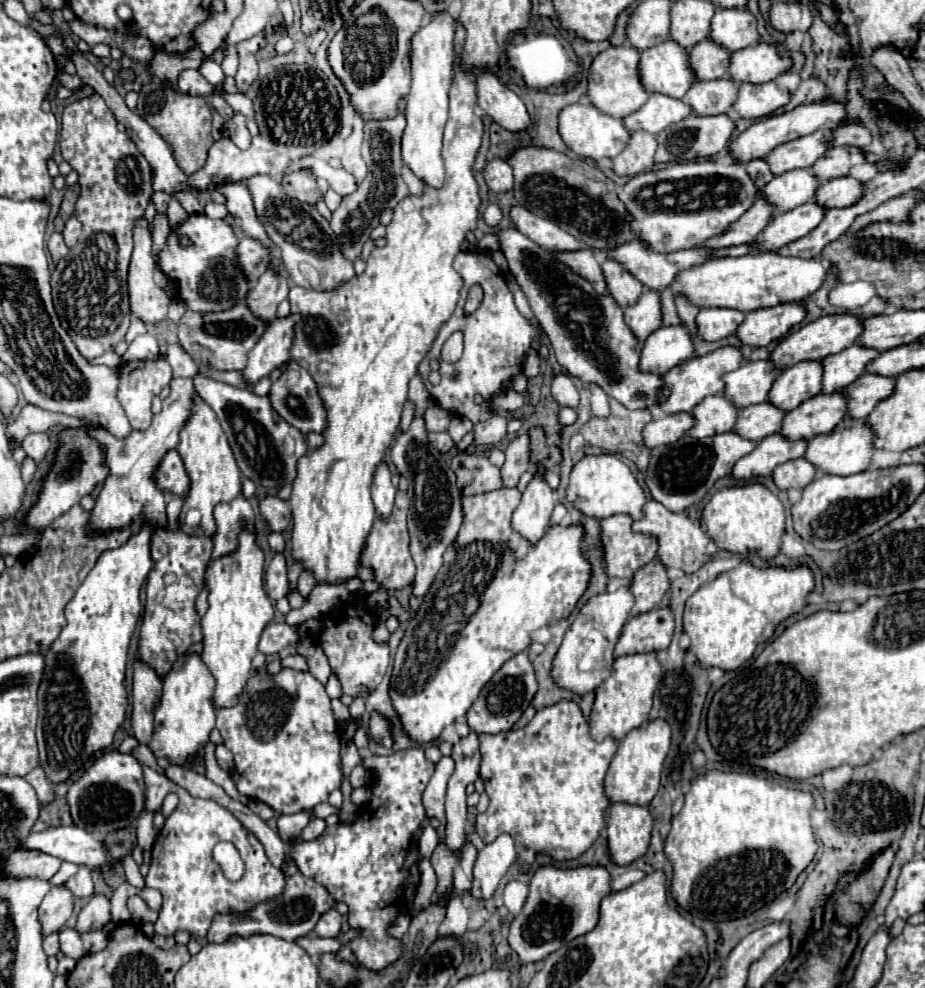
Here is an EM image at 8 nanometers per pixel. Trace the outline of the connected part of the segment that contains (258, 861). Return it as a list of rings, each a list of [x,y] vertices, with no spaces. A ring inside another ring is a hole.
[[[180,788],[176,794],[180,802],[166,818],[164,830],[160,830],[152,846],[152,862],[146,876],[146,886],[160,890],[164,898],[160,916],[154,924],[156,934],[172,936],[176,930],[186,930],[194,938],[204,938],[212,918],[218,912],[244,912],[256,902],[282,894],[284,874],[270,864],[262,844],[254,836],[248,836],[248,830],[228,808],[216,804],[214,800],[194,798],[184,788]],[[218,842],[232,842],[240,852],[246,866],[242,880],[230,882],[226,876],[218,874],[218,864],[212,856],[212,848]]]

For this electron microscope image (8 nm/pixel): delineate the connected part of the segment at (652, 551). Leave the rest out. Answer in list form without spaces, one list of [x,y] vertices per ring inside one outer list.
[[[614,514],[600,522],[608,576],[632,578],[638,568],[644,568],[656,558],[658,540],[650,534],[634,532],[632,524],[634,520],[626,514]]]

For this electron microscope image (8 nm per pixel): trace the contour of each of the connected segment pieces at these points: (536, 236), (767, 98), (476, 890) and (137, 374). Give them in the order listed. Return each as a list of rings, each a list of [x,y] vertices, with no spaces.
[[[522,206],[512,208],[510,210],[510,216],[512,216],[514,226],[522,234],[526,234],[532,242],[536,242],[538,246],[546,248],[552,254],[580,250],[580,242],[574,236],[570,236],[566,230],[558,228],[554,222],[544,220],[540,216],[534,216],[532,212],[528,212]]]
[[[776,82],[740,84],[738,100],[734,102],[734,110],[742,118],[762,118],[786,106],[788,100],[790,100],[790,92],[780,90]]]
[[[500,834],[494,842],[486,844],[474,862],[474,878],[470,894],[474,898],[486,900],[498,888],[498,882],[516,862],[516,840],[510,834]]]
[[[166,358],[130,362],[120,370],[118,402],[124,406],[128,422],[134,430],[146,430],[152,422],[152,398],[160,394],[172,376],[172,368]]]

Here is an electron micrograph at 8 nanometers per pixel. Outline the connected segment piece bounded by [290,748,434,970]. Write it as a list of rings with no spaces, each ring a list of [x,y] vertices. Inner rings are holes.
[[[406,748],[406,750],[394,752],[390,756],[366,756],[364,768],[376,770],[378,780],[372,786],[372,800],[366,806],[362,806],[356,822],[354,824],[328,826],[320,838],[310,840],[310,842],[294,842],[290,848],[290,856],[294,858],[294,862],[298,864],[298,868],[304,876],[314,878],[322,886],[326,886],[328,892],[336,900],[348,904],[348,908],[350,908],[348,910],[348,924],[352,928],[362,930],[360,938],[348,942],[344,948],[340,948],[340,952],[336,956],[340,960],[364,964],[366,968],[372,968],[372,970],[382,970],[386,964],[394,962],[400,956],[400,940],[388,936],[386,926],[390,922],[394,922],[394,918],[400,912],[398,900],[404,892],[404,884],[408,878],[408,872],[402,870],[402,862],[404,862],[404,856],[410,848],[410,840],[412,840],[414,830],[426,818],[424,806],[422,806],[422,792],[424,792],[432,772],[434,772],[434,764],[424,758],[422,748]]]

